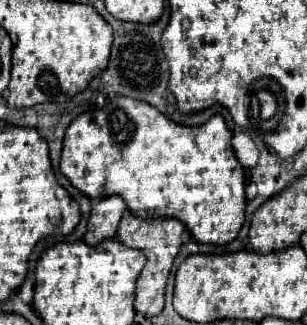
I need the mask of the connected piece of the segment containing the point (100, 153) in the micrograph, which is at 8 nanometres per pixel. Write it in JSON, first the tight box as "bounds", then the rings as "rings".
{"bounds":[60,97,246,245],"rings":[[[112,97],[104,109],[82,113],[72,121],[64,137],[60,169],[66,179],[90,199],[118,195],[136,217],[174,217],[188,227],[198,243],[226,245],[238,237],[246,211],[246,175],[232,151],[230,141],[232,133],[220,115],[214,115],[202,127],[182,127],[164,117],[152,105],[130,97]]]}

